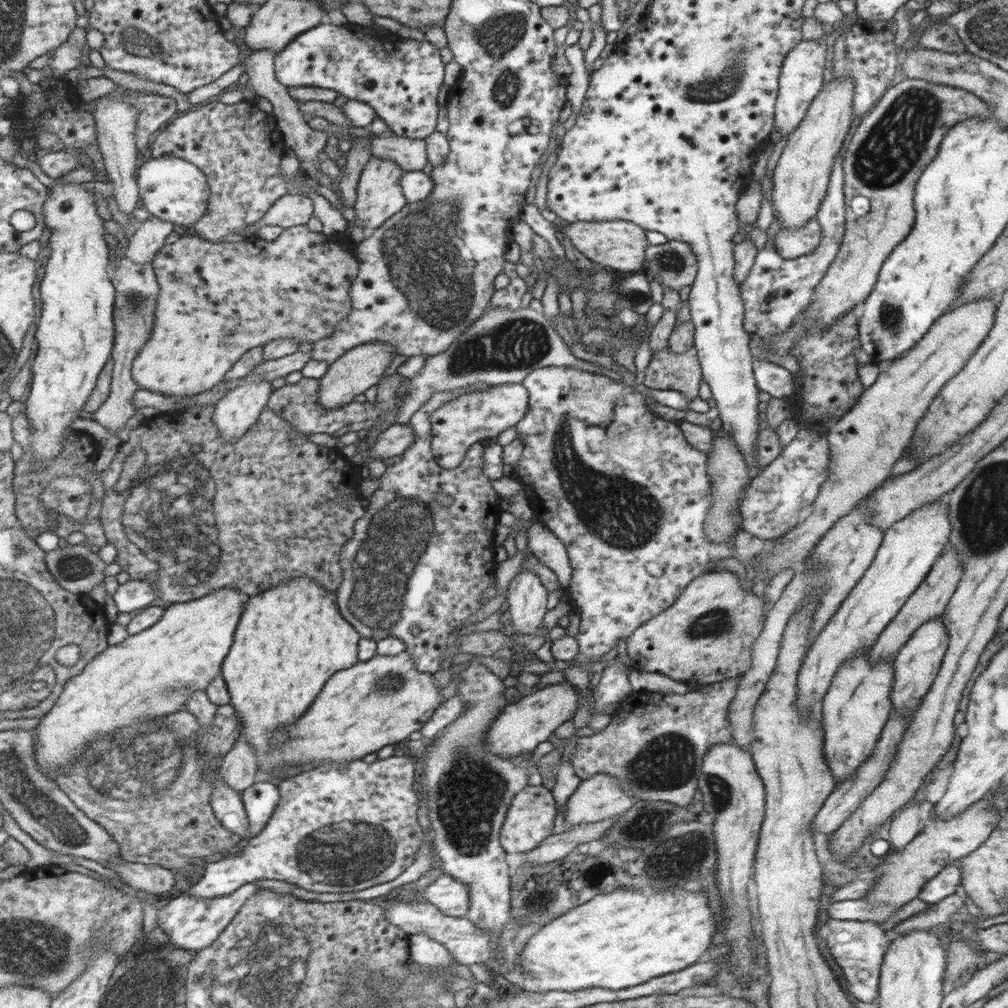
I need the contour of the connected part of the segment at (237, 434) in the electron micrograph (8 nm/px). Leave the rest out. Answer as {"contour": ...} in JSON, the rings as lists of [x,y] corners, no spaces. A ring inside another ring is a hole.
{"contour":[[[249,374],[240,380],[237,387],[231,388],[231,390],[214,405],[215,412],[212,416],[212,421],[218,426],[220,436],[222,436],[224,442],[234,442],[234,440],[243,438],[258,422],[262,413],[267,409],[270,396],[275,392],[273,386],[271,386],[269,376]]]}

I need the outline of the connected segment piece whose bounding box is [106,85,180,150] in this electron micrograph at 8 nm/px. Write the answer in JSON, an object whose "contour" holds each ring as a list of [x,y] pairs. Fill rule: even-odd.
{"contour":[[[120,85],[117,87],[118,89],[106,95],[114,97],[115,100],[125,100],[138,108],[138,149],[151,149],[155,137],[180,115],[179,100],[153,92],[130,91]]]}

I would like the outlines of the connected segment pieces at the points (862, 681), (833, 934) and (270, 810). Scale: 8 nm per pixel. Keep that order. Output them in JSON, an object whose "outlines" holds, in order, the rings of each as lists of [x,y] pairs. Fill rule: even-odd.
{"outlines":[[[[865,654],[859,656],[859,660],[851,660],[851,664],[835,676],[835,688],[826,692],[827,700],[822,700],[822,728],[827,764],[837,784],[855,776],[859,766],[873,755],[892,711],[893,681],[892,662],[871,666]]],[[[827,919],[825,926],[829,934],[825,936],[825,946],[833,962],[841,970],[841,978],[846,984],[847,992],[861,1002],[871,1002],[878,995],[878,976],[882,956],[891,944],[892,937],[883,928],[871,921],[846,921]]],[[[260,778],[259,782],[241,794],[250,817],[250,836],[257,836],[267,826],[281,802],[278,784],[272,780]]]]}

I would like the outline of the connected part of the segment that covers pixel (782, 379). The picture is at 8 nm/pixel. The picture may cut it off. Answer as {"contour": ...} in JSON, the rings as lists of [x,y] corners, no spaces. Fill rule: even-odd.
{"contour":[[[761,359],[754,362],[755,380],[758,381],[759,390],[767,392],[771,397],[786,398],[792,394],[793,375],[785,368],[780,368],[773,363]]]}

